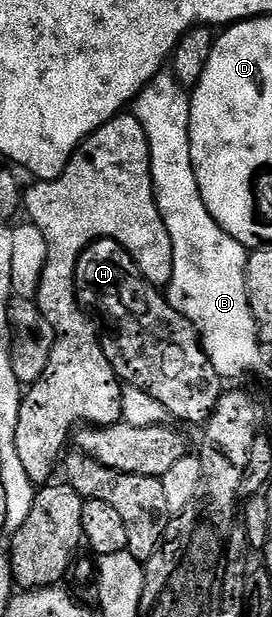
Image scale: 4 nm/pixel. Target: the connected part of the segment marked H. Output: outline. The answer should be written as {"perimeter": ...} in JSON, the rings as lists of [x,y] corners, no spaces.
{"perimeter":[[[96,238],[77,257],[75,301],[86,315],[93,314],[94,323],[101,322],[99,330],[104,338],[105,355],[124,385],[139,388],[147,392],[147,396],[159,400],[159,404],[163,404],[174,419],[198,424],[208,422],[221,399],[223,379],[217,375],[211,360],[205,355],[197,329],[169,303],[168,297],[158,287],[146,282],[132,256],[122,250],[114,238]]]}

